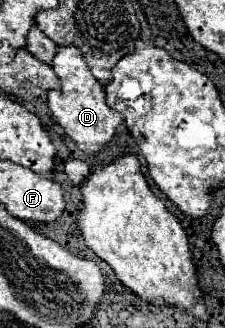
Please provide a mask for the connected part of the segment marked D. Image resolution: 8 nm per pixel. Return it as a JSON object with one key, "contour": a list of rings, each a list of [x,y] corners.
{"contour":[[[68,45],[68,47],[58,47],[58,53],[52,61],[52,69],[54,73],[60,77],[62,81],[62,89],[60,91],[50,91],[48,93],[48,109],[52,113],[52,117],[56,119],[56,123],[64,129],[64,133],[86,153],[98,153],[102,147],[106,147],[112,137],[116,135],[118,125],[122,125],[122,115],[112,111],[106,105],[106,93],[104,87],[94,79],[94,75],[90,73],[82,53],[78,47]]]}

